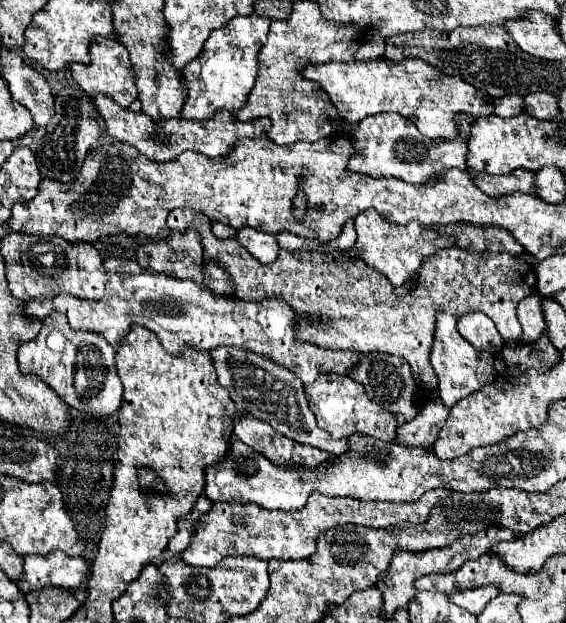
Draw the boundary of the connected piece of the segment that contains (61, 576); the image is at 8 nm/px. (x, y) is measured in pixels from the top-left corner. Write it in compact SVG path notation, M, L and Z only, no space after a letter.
M54 551L48 557L24 555L24 577L16 585L24 595L44 587L74 589L86 583L88 571L90 565L82 557L68 557L62 551Z

